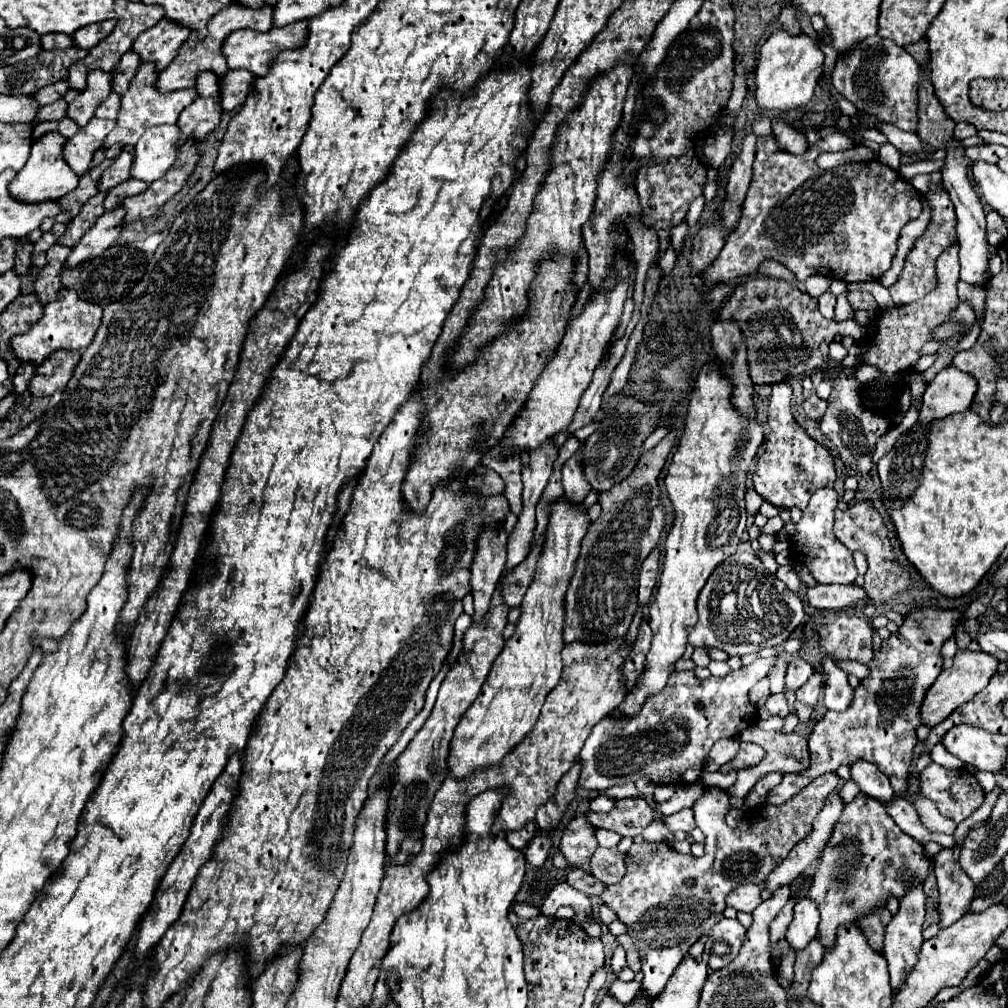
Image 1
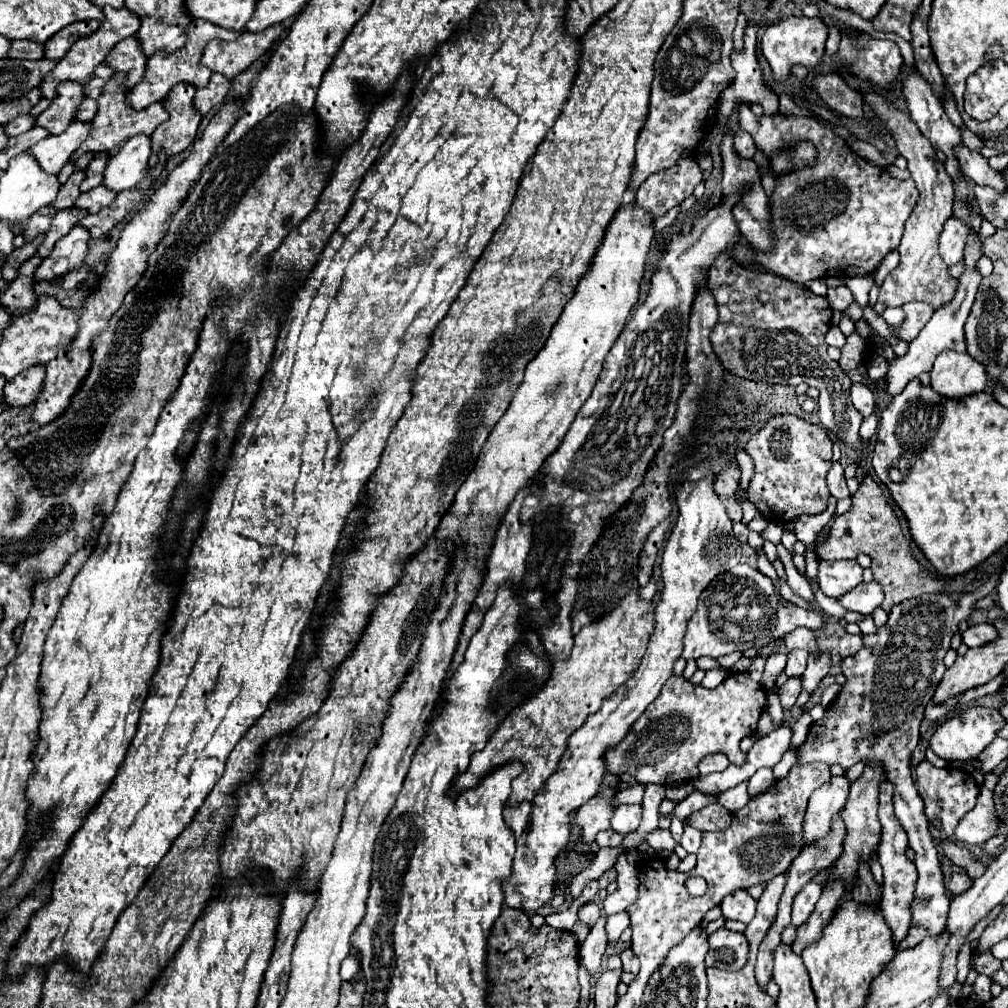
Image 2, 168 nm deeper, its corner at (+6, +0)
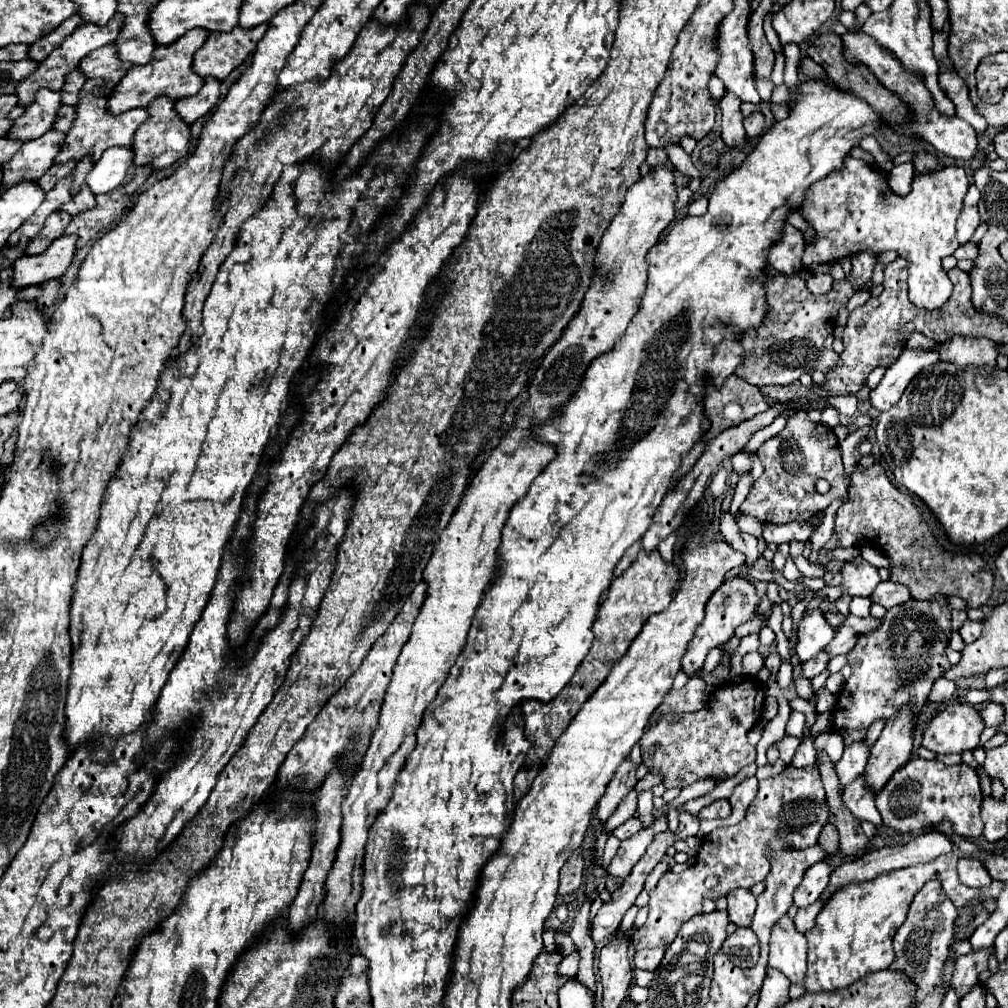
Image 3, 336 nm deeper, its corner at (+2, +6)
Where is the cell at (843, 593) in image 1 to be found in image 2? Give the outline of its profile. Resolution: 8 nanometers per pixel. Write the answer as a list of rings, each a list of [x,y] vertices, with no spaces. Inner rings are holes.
[[[870,581],[870,583],[860,583],[858,587],[854,587],[854,591],[846,593],[842,599],[838,599],[846,609],[862,613],[862,615],[870,615],[876,607],[882,605],[884,601],[884,591],[878,583]]]

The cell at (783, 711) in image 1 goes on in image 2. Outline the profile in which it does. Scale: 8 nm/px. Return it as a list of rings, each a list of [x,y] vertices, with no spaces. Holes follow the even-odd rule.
[[[788,677],[788,681],[780,689],[780,703],[782,703],[784,709],[790,709],[796,703],[796,699],[798,699],[798,695],[802,691],[800,683],[802,683],[800,677]]]

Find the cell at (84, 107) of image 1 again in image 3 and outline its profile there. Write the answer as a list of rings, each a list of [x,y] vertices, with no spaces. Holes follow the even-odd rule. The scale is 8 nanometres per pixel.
[[[38,89],[36,101],[26,107],[24,115],[20,115],[8,137],[14,137],[18,141],[30,141],[36,137],[42,137],[48,133],[58,117],[58,109],[62,107],[62,95],[60,91],[50,89]]]

